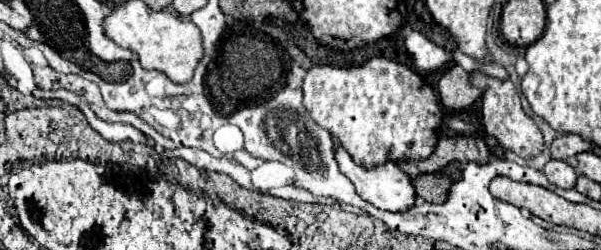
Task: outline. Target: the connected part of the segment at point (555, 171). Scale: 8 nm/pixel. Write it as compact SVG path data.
M549 160L545 164L545 170L543 172L549 178L549 182L555 184L557 188L573 188L575 186L577 172L575 172L575 168L571 168L563 160Z

